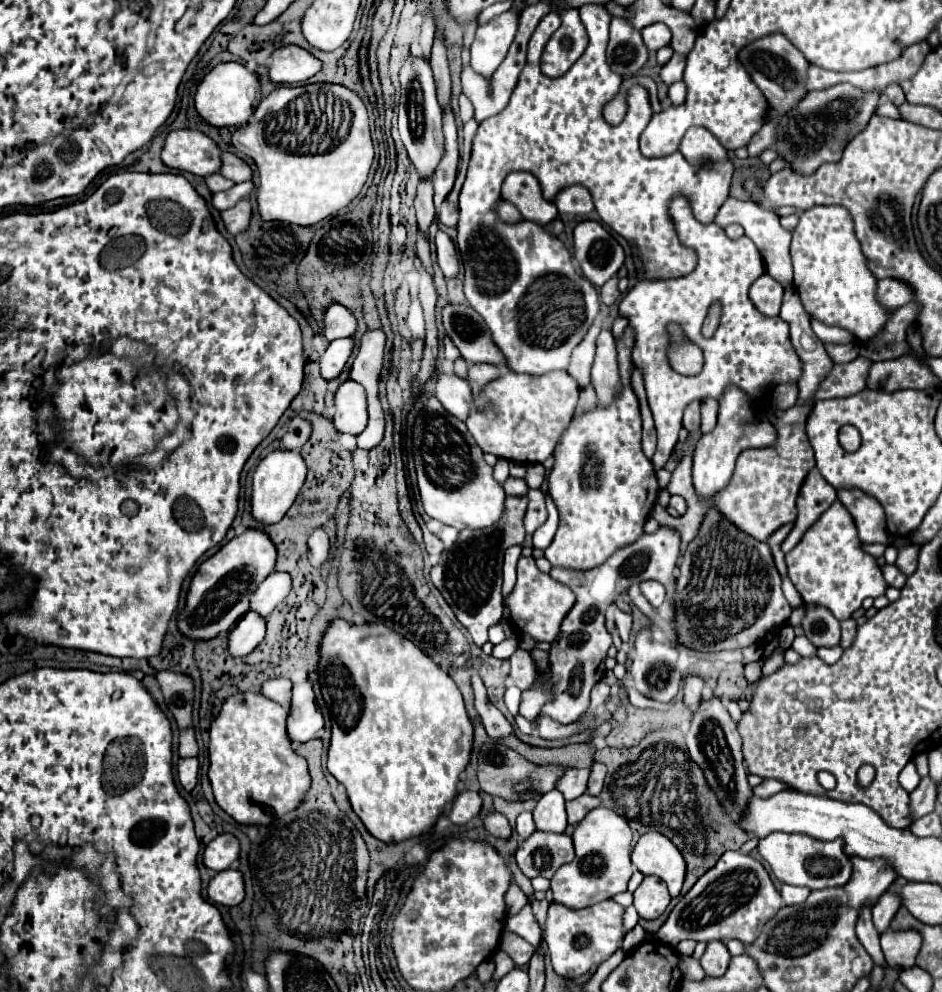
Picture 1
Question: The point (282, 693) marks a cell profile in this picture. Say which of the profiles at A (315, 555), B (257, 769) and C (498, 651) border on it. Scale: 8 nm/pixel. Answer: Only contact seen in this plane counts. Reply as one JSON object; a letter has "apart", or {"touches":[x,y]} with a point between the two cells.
{"A":"apart","B":{"touches":[274,701]},"C":"apart"}

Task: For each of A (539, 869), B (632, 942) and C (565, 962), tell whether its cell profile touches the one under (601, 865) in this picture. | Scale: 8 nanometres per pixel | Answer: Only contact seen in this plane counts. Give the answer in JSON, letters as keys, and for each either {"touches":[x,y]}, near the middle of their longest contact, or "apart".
{"A":{"touches":[568,861]},"B":"apart","C":{"touches":[582,907]}}

